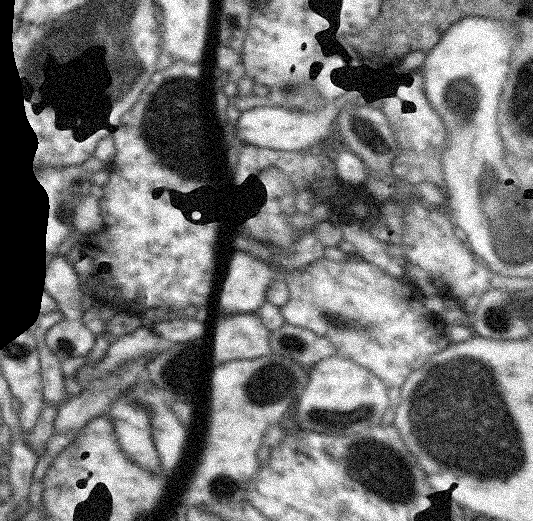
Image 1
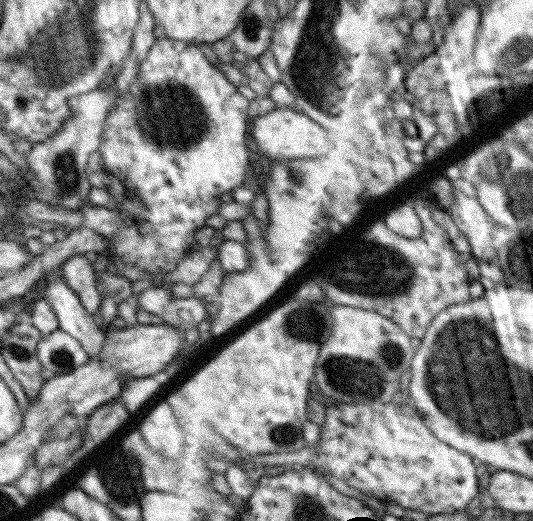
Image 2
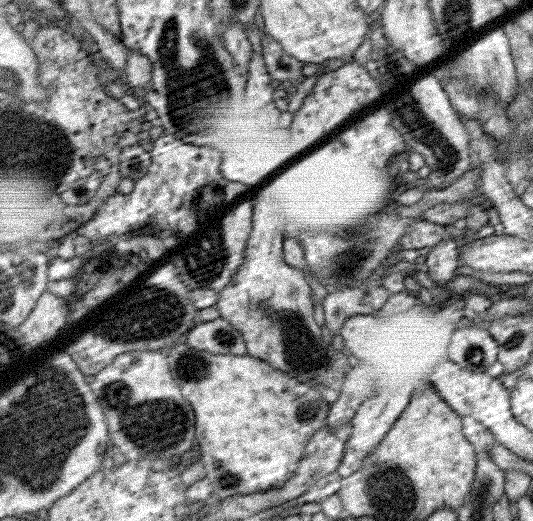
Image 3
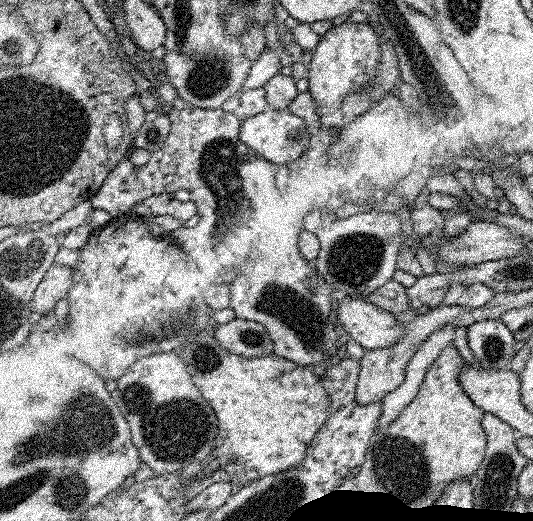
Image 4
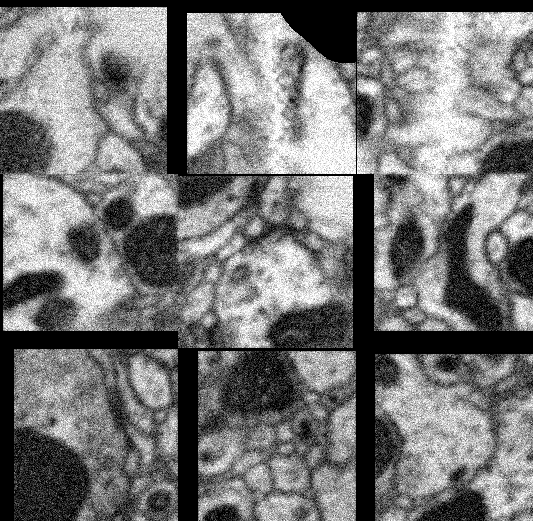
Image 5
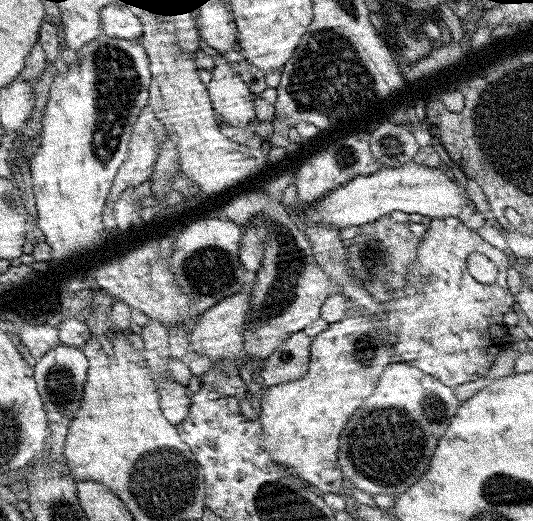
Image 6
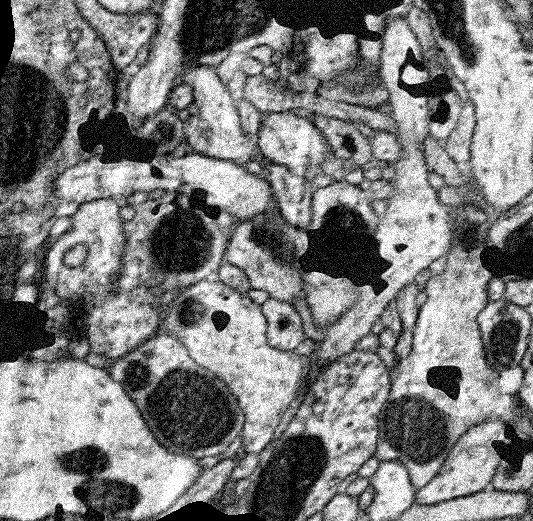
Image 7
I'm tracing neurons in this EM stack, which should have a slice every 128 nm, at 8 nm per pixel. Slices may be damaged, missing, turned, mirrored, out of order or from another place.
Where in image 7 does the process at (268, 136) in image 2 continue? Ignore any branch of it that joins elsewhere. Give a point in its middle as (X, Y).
(284, 139)

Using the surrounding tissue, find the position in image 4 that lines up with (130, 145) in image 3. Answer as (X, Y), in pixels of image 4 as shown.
(150, 114)

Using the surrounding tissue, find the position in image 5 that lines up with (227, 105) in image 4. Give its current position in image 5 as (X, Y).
(242, 474)

